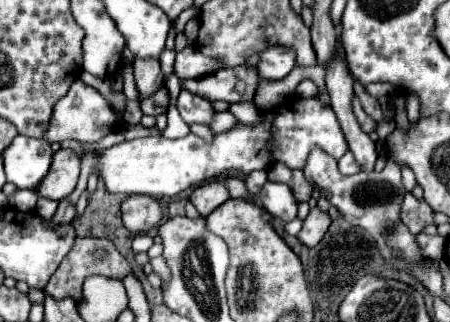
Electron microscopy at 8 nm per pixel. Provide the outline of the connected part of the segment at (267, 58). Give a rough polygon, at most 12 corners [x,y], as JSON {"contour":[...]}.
{"contour":[[290,48],[258,52],[258,76],[282,80],[296,66]]}

